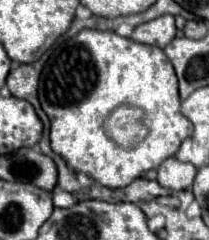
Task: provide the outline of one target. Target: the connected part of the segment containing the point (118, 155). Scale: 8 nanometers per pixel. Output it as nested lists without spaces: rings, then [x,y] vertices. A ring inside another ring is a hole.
[[[82,29],[76,37],[60,43],[50,59],[44,65],[40,77],[40,105],[46,115],[52,119],[50,123],[50,145],[52,149],[74,169],[86,173],[96,179],[100,185],[110,189],[120,189],[142,177],[150,169],[158,169],[158,165],[172,157],[180,143],[192,135],[192,123],[180,113],[180,97],[178,97],[178,79],[174,67],[166,53],[160,47],[142,45],[132,39],[120,37],[114,31],[96,31]],[[120,105],[140,107],[144,111],[144,125],[150,129],[146,139],[138,147],[122,149],[118,143],[108,139],[104,133],[106,117]]]

